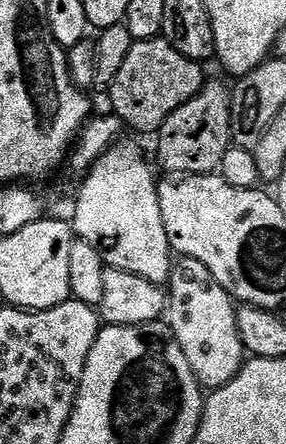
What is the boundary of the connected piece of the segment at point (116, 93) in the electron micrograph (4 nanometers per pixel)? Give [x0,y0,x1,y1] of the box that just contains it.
[107,37,207,135]

